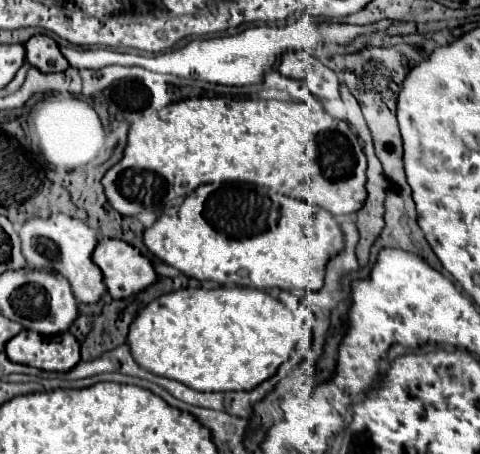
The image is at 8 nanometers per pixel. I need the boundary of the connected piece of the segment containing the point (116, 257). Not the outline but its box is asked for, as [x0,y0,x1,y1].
[93,238,157,298]

